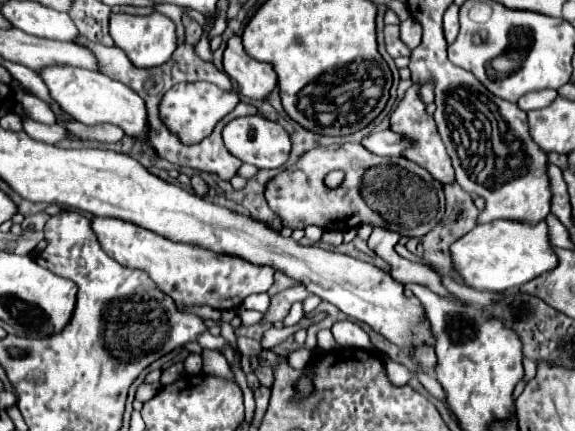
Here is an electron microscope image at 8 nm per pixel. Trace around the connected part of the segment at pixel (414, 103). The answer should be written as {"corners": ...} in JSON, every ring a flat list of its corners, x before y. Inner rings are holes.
{"corners":[[411,85,407,89,407,93,399,101,397,109,391,113,391,129,397,131,397,133,403,133,403,135,407,135,407,137,411,137,415,141,415,145,403,153,407,159,411,159,417,165,421,165,423,169,427,169,437,181,441,181,441,183,453,183,455,181,455,175,453,175,451,159,447,157,445,145,443,145,443,141,441,141,441,137,437,133,437,127,435,127,433,117,425,113,425,105,419,99,417,91,419,91,419,85]]}

